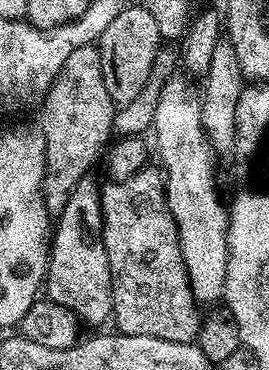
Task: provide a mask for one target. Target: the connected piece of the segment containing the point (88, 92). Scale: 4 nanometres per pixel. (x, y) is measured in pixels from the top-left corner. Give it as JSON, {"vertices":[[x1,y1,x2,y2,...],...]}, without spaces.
{"vertices":[[89,45,74,49,66,57,66,65,53,81,48,96,42,104,44,111,44,180,42,193,49,216,58,217,66,209,72,190,84,179,92,162,101,158,114,135,118,107,110,93,106,93,106,81,102,81,99,46]]}

